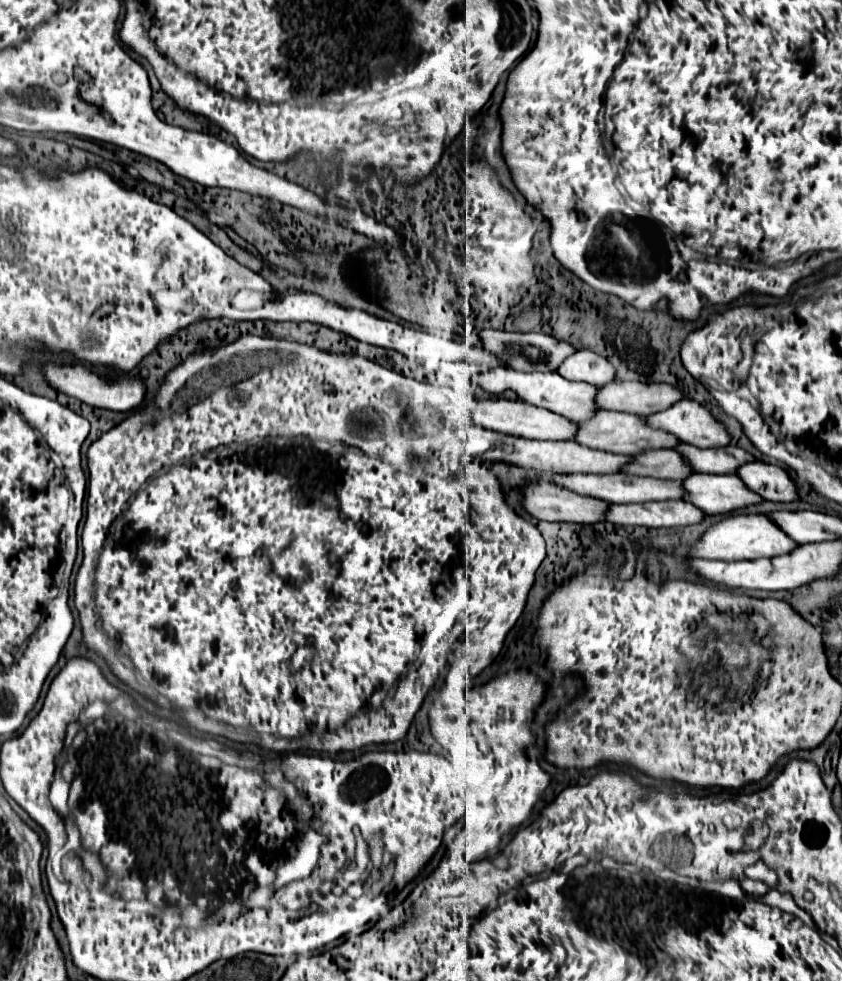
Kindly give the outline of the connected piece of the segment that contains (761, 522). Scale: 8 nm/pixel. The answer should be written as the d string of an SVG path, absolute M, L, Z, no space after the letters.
M733 514L703 534L703 538L693 546L693 556L709 560L757 560L761 556L783 556L785 552L793 552L793 548L797 548L797 542L789 540L789 536L785 536L769 516Z

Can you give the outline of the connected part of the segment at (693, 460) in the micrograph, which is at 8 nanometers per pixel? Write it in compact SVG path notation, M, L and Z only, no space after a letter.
M679 444L677 452L685 456L685 460L693 466L695 472L707 472L707 474L735 474L739 464L755 462L755 456L739 446L703 450L691 444Z

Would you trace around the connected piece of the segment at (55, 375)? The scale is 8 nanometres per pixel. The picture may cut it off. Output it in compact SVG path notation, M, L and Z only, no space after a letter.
M49 364L49 366L43 368L43 372L45 372L47 382L53 388L57 388L57 390L61 390L61 392L65 392L65 394L69 394L69 396L73 396L73 398L77 398L77 400L81 400L85 404L97 406L97 408L129 412L129 410L137 408L143 402L143 396L145 396L145 384L139 378L119 376L119 380L109 384L103 378L99 378L93 368L89 368L85 364L75 364L75 366L55 366L55 364Z

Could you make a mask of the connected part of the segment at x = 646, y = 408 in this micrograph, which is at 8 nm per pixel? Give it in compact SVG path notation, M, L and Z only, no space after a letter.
M617 380L599 388L597 404L603 410L619 410L649 416L673 406L683 398L685 394L679 388L673 388L671 384L641 384Z

